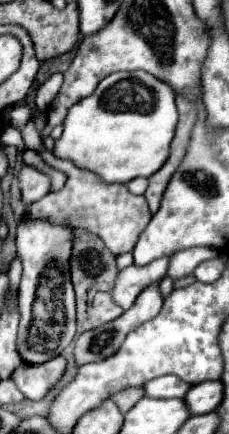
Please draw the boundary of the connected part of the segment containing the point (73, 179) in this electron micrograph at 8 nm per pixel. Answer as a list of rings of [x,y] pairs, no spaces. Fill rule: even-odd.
[[[28,121],[22,127],[20,133],[22,133],[22,139],[24,139],[28,149],[40,153],[40,157],[52,169],[58,169],[58,171],[62,171],[68,177],[66,179],[66,187],[60,193],[48,193],[40,201],[32,203],[26,209],[26,217],[46,219],[52,225],[62,225],[62,227],[70,227],[70,229],[78,229],[78,227],[80,229],[88,229],[88,231],[96,233],[114,255],[132,251],[136,241],[138,241],[138,237],[140,237],[140,233],[150,223],[150,209],[148,209],[146,199],[142,195],[132,195],[126,185],[104,185],[96,175],[84,173],[82,169],[76,169],[70,161],[56,159],[44,147],[44,143],[40,139],[40,133],[34,129],[32,121]]]

